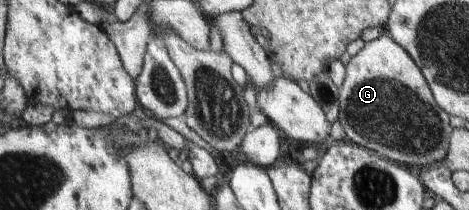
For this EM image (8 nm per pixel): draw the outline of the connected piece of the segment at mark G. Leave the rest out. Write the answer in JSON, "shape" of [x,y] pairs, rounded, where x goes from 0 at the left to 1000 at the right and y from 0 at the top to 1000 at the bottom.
{"shape":[[[810,162],[800,190],[778,205],[765,252],[748,276],[740,310],[738,376],[723,419],[723,490],[721,571],[736,619],[740,662],[761,690],[802,719],[819,752],[840,757],[851,781],[868,781],[887,805],[942,771],[953,743],[951,700],[959,700],[962,657],[957,548],[930,505],[900,338],[832,162]]]}

